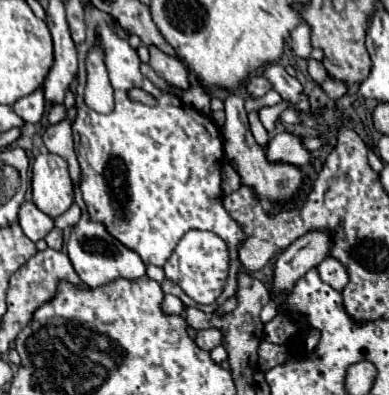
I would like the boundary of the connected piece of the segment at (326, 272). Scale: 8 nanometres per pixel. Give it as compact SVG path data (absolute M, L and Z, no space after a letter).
M326 257L320 265L318 265L318 273L320 273L320 279L324 283L328 283L330 287L334 287L336 291L342 291L344 285L348 283L348 273L346 269L340 265L340 261L332 259L332 257Z

